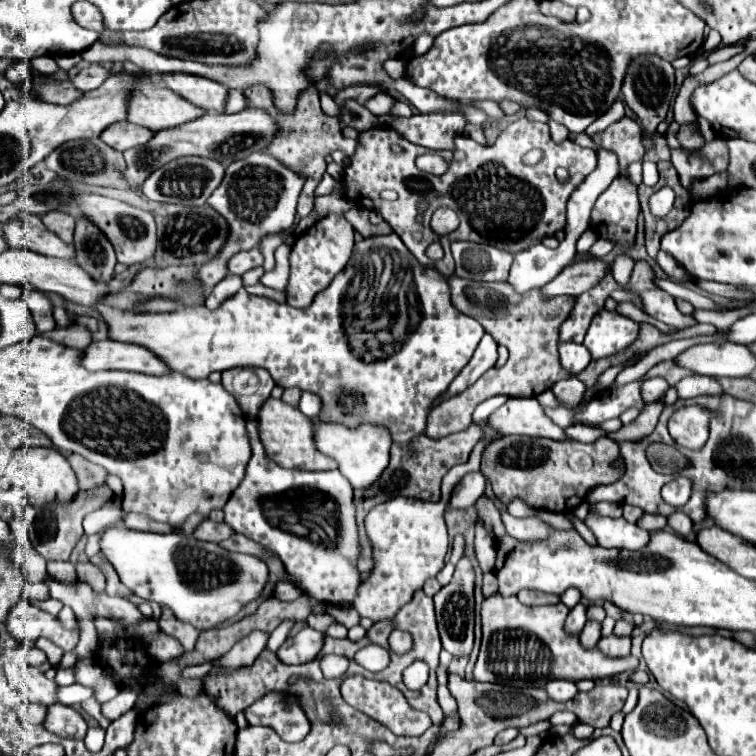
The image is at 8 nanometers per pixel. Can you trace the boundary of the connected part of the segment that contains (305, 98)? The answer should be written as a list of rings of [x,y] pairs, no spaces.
[[[311,84],[307,90],[303,90],[297,98],[297,106],[291,114],[281,114],[277,116],[281,128],[279,128],[279,136],[275,136],[275,140],[271,142],[271,148],[267,148],[265,152],[283,160],[285,164],[289,164],[291,168],[299,170],[299,172],[307,172],[307,184],[303,186],[303,192],[299,196],[299,206],[297,206],[297,214],[301,218],[309,216],[311,210],[313,210],[313,198],[315,198],[315,188],[323,176],[323,170],[325,170],[325,158],[327,154],[331,154],[334,151],[342,151],[349,158],[354,155],[356,151],[357,140],[351,140],[351,138],[345,138],[341,134],[341,128],[339,128],[339,122],[337,118],[333,116],[327,116],[323,110],[321,110],[321,104],[319,104],[319,92],[317,88]]]

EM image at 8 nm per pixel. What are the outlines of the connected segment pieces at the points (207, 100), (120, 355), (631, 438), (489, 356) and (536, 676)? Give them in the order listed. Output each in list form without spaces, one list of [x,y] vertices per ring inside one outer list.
[[[185,72],[167,74],[163,76],[163,80],[173,92],[179,92],[179,96],[189,100],[191,104],[207,112],[225,112],[229,90],[223,84],[217,84],[215,80],[207,80],[203,76],[185,74]]]
[[[115,340],[93,342],[91,348],[85,350],[83,366],[89,370],[135,370],[155,376],[167,376],[173,372],[165,360],[149,348]]]
[[[663,402],[647,404],[647,408],[635,418],[635,422],[631,422],[629,426],[623,426],[621,430],[611,432],[607,436],[615,442],[637,442],[637,440],[649,436],[655,430],[661,410],[663,410]]]
[[[485,334],[471,358],[471,362],[463,368],[463,372],[453,380],[451,388],[447,390],[447,394],[443,394],[443,398],[447,396],[453,396],[453,394],[459,394],[463,392],[467,386],[471,386],[483,372],[487,372],[497,360],[497,344],[493,340],[493,336]]]
[[[493,594],[485,598],[481,606],[481,622],[483,622],[483,642],[481,642],[481,652],[479,660],[473,670],[473,678],[477,682],[495,682],[503,686],[515,686],[515,688],[543,688],[549,680],[563,676],[567,680],[583,680],[583,678],[607,678],[615,676],[627,670],[637,670],[639,660],[633,656],[627,658],[611,658],[605,656],[597,646],[595,648],[583,648],[579,642],[579,634],[567,634],[565,632],[565,618],[569,614],[569,608],[565,604],[553,604],[553,606],[525,606],[521,604],[515,596],[501,596]]]

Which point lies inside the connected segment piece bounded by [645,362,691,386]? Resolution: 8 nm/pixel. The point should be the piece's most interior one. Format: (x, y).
(670, 371)

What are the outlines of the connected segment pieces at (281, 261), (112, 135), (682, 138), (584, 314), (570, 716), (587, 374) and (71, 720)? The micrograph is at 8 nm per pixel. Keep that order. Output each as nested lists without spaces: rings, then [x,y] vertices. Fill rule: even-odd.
[[[281,244],[275,250],[275,270],[263,274],[263,278],[261,278],[263,286],[273,288],[273,290],[285,290],[287,278],[289,278],[289,264],[287,264],[289,252],[291,252],[289,244]]]
[[[125,120],[123,124],[113,124],[111,128],[105,128],[101,140],[119,152],[125,152],[129,148],[147,144],[153,136],[155,136],[155,132],[151,132],[149,128],[135,126]]]
[[[681,128],[677,132],[677,140],[679,140],[679,144],[683,148],[690,150],[699,149],[705,144],[703,136],[697,130],[693,130],[693,128]]]
[[[605,274],[605,278],[597,286],[579,294],[575,298],[575,306],[573,306],[571,314],[567,316],[567,320],[559,328],[559,342],[571,342],[573,340],[573,342],[581,344],[585,338],[585,332],[591,324],[591,318],[599,310],[603,310],[605,300],[609,298],[611,290],[615,290],[615,288],[619,288],[619,286],[615,284],[613,276]]]
[[[555,712],[555,714],[549,718],[549,722],[551,722],[551,726],[559,726],[559,724],[571,726],[571,724],[577,722],[577,716],[575,716],[573,712]]]
[[[593,360],[581,374],[579,374],[579,380],[585,384],[585,386],[593,386],[597,376],[607,370],[609,366],[615,366],[615,364],[607,364],[607,360]]]
[[[53,704],[47,708],[43,726],[63,738],[85,738],[85,730],[87,730],[85,718],[71,706],[63,706],[63,704]]]

